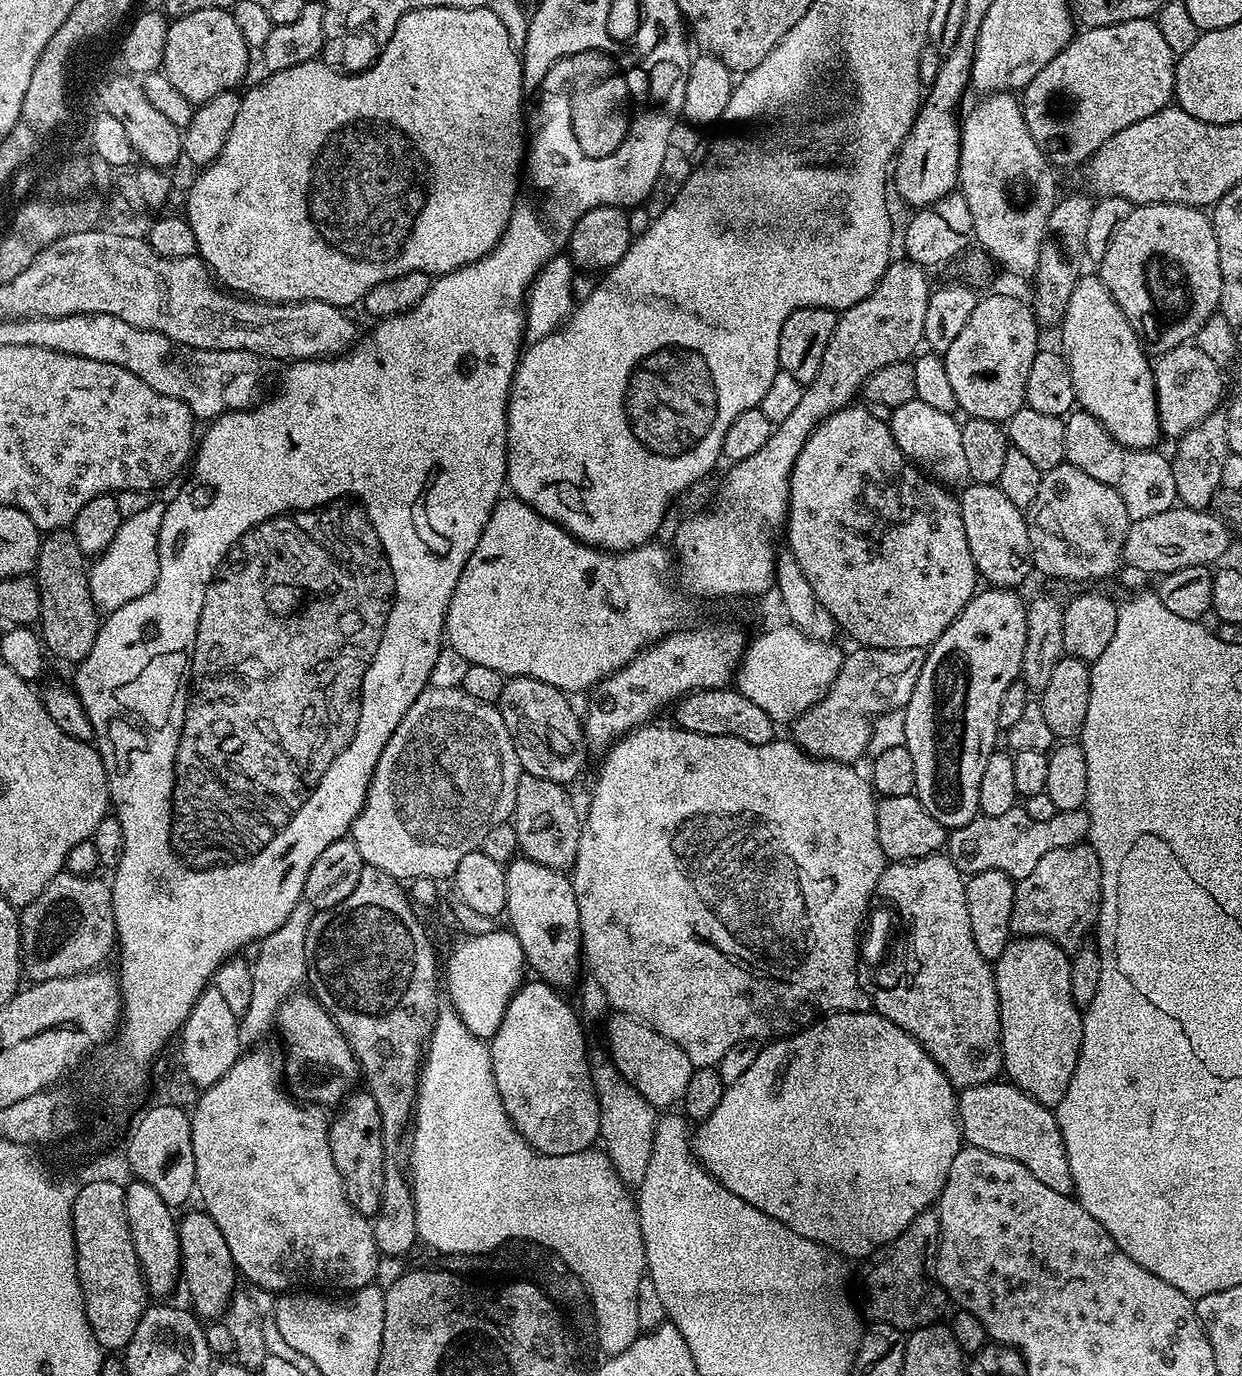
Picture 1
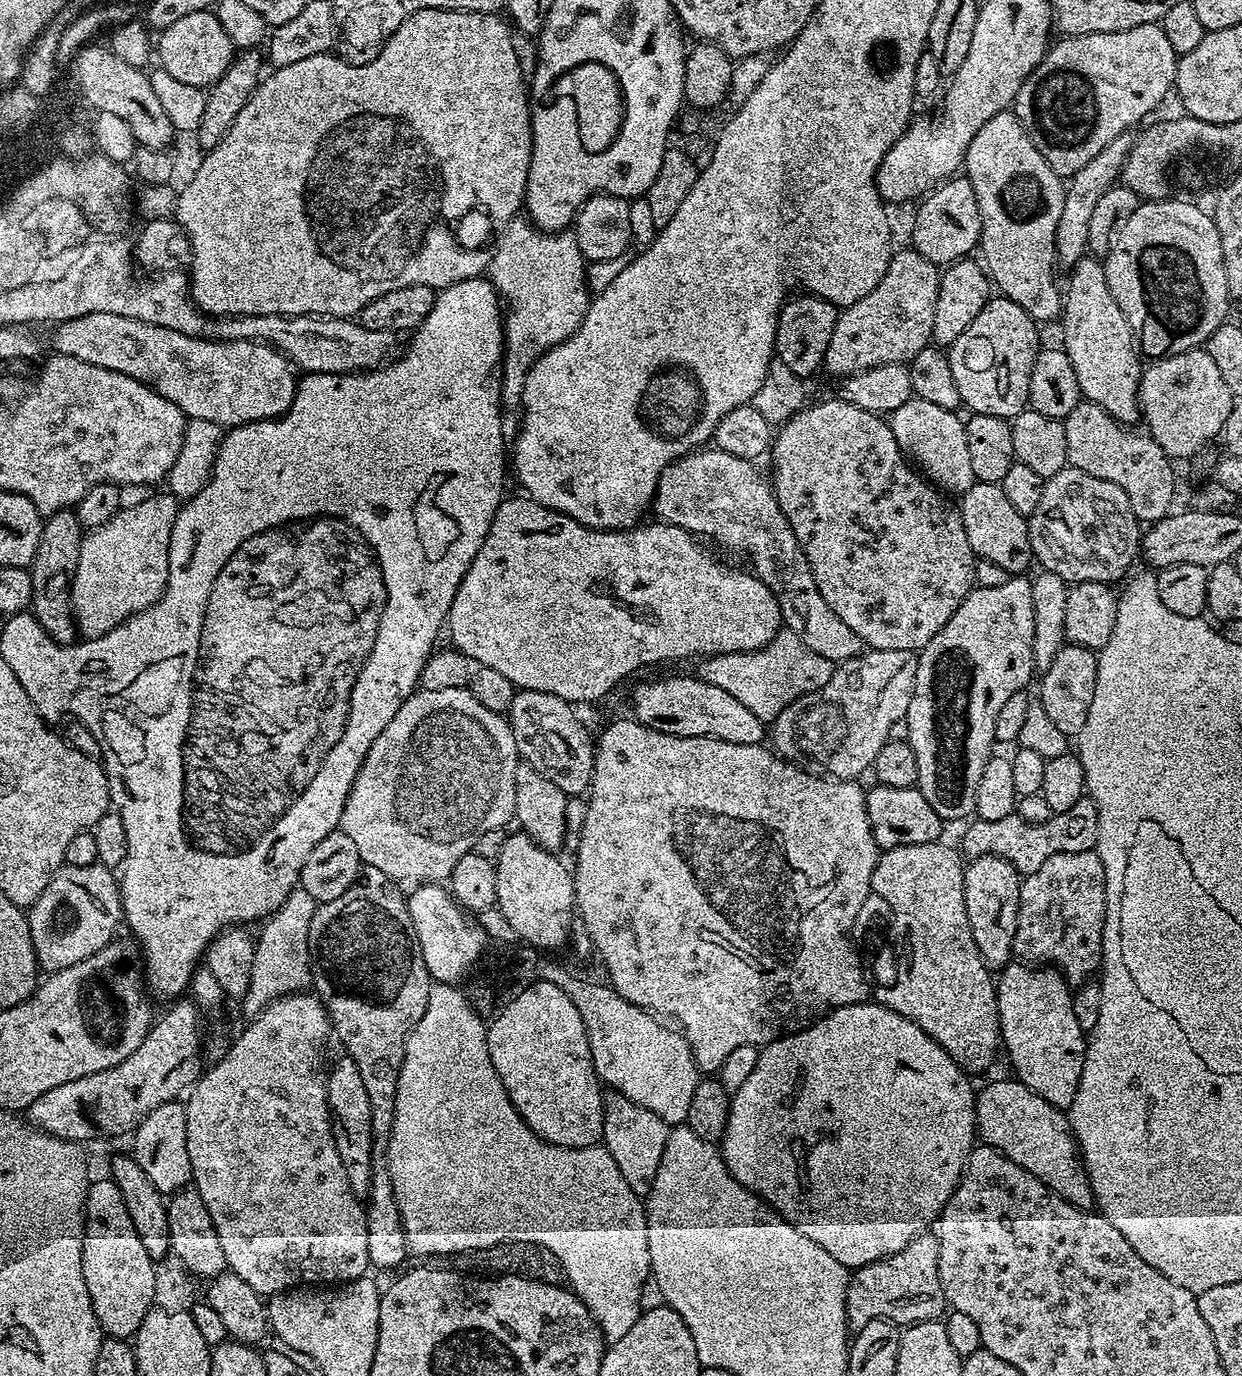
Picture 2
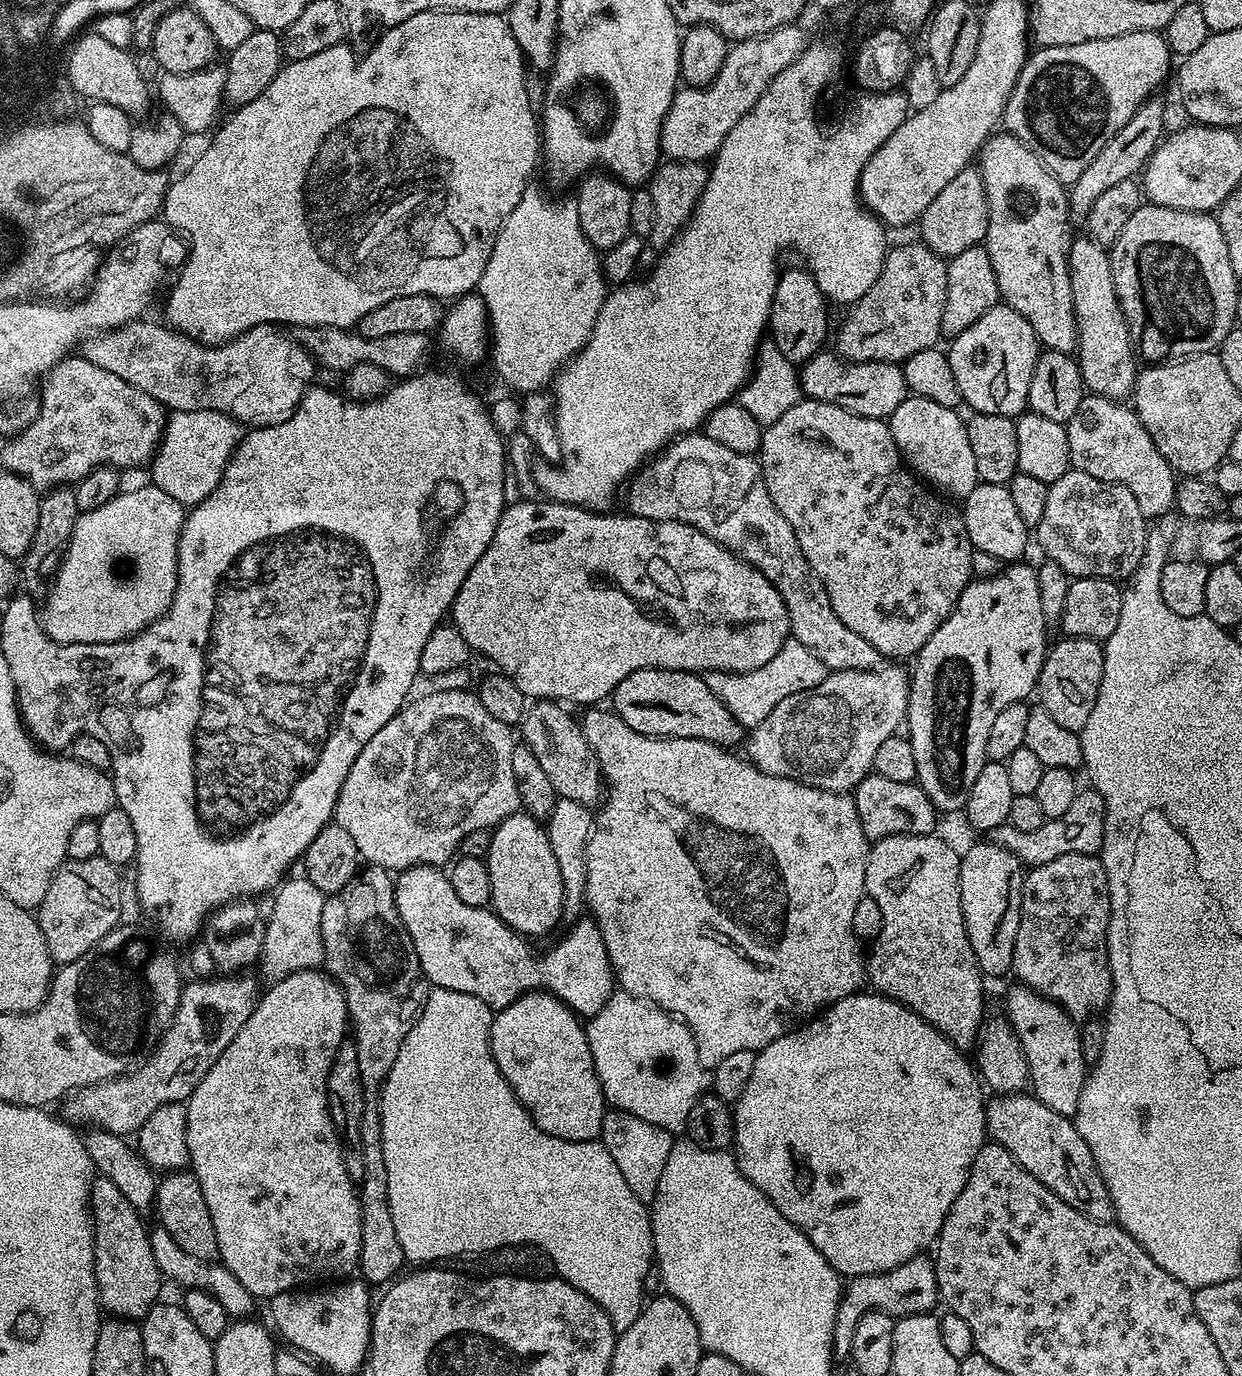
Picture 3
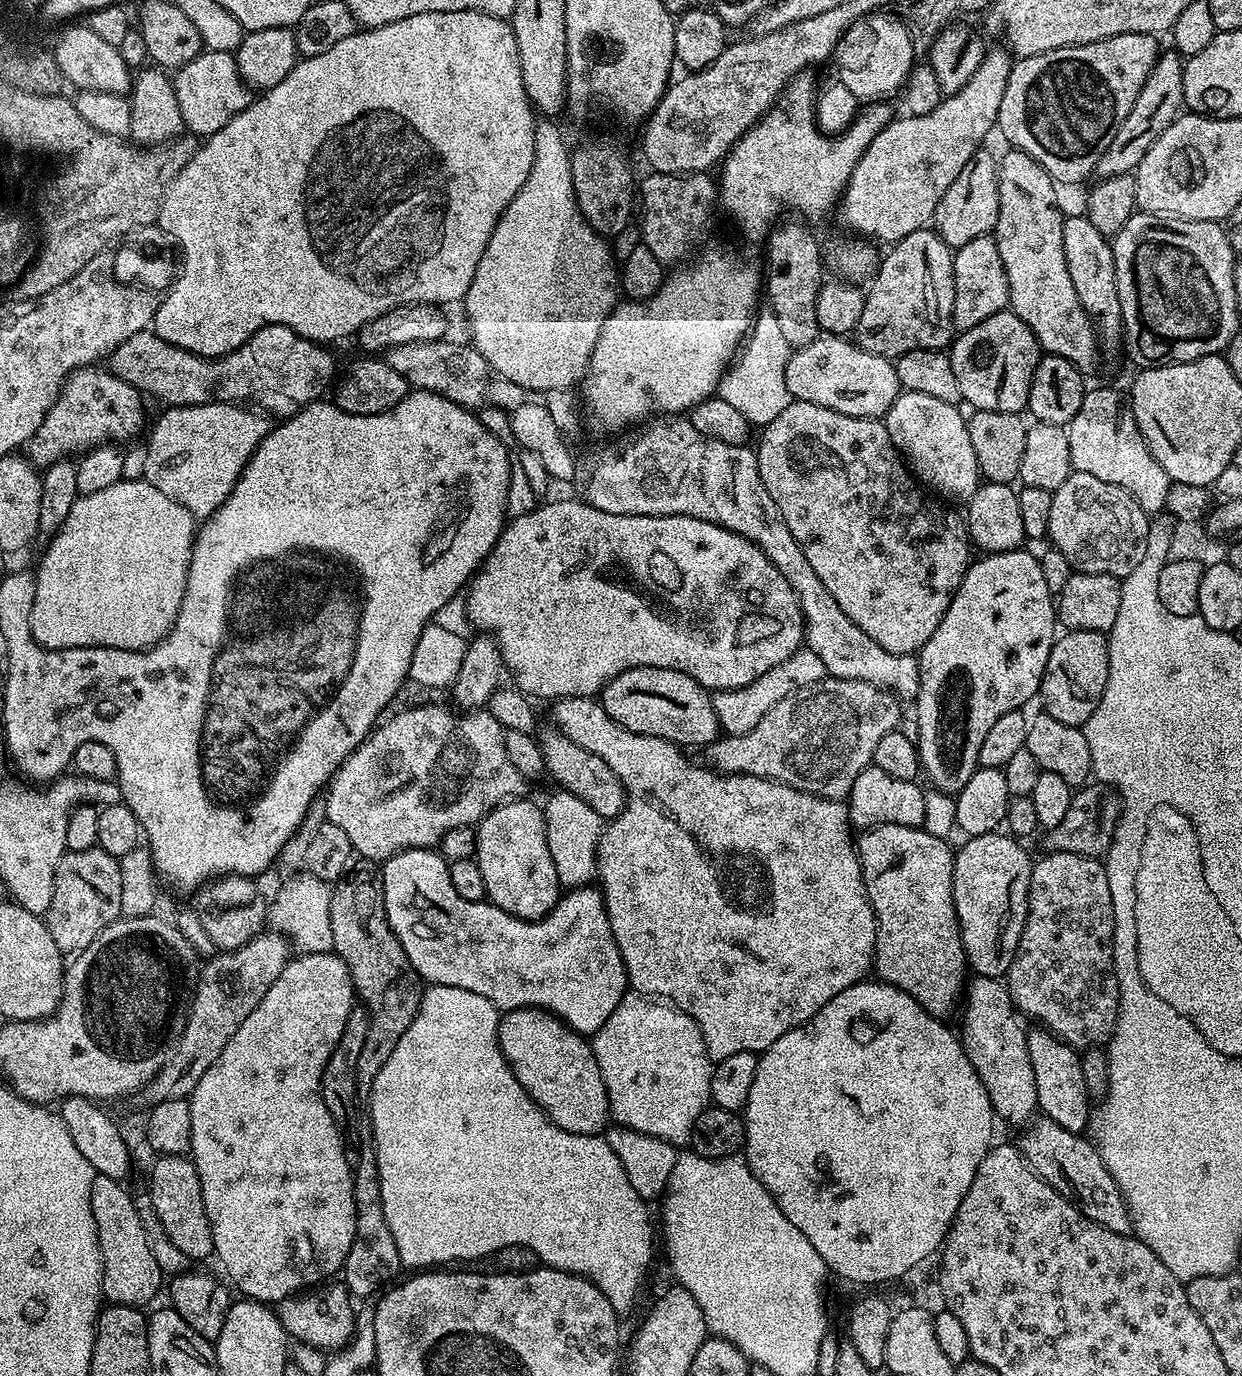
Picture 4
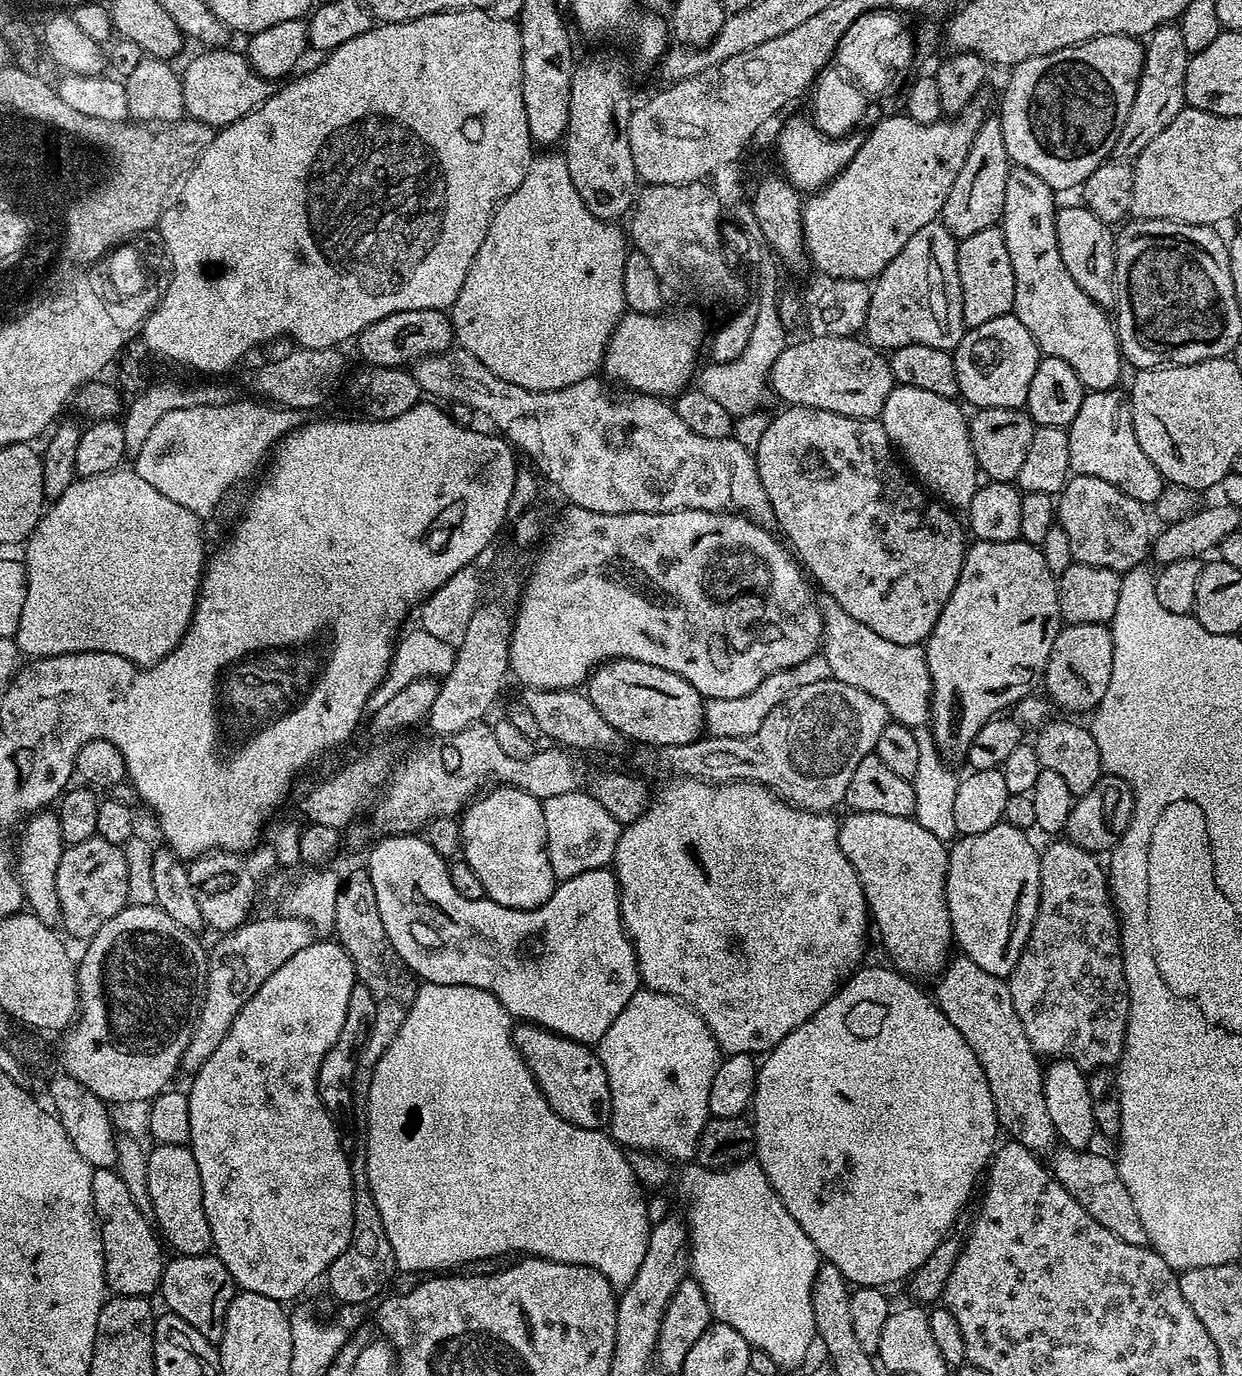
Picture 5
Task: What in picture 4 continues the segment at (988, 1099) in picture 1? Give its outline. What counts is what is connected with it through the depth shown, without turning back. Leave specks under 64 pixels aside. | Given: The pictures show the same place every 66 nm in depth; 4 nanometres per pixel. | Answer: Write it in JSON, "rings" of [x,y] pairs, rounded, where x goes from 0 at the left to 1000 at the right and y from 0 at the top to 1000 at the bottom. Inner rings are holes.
{"rings":[[[843,813],[832,813],[822,823],[824,823],[822,824],[821,828],[820,828],[820,834],[822,839],[824,839],[824,843],[846,863],[852,865],[852,868],[855,868],[855,871],[861,872],[870,882],[884,888],[890,894],[897,894],[904,898],[911,895],[911,886],[908,884],[907,874],[903,871],[894,850],[890,850],[890,844],[887,844],[882,832],[878,828],[862,821],[855,821],[855,818],[852,818],[852,815]]]}

